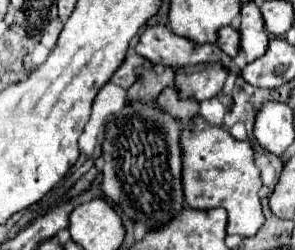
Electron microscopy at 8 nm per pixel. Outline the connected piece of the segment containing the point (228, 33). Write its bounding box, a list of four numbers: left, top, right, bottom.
[216,26,240,56]

